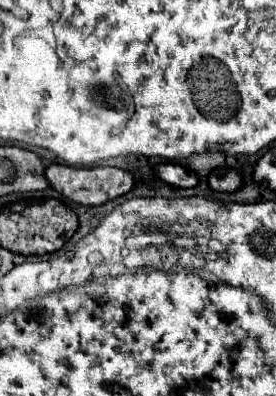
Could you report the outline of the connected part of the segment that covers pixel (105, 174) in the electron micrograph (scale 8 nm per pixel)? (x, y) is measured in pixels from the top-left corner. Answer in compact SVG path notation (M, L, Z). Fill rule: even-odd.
M51 164L51 166L47 166L45 174L55 190L59 190L63 196L71 198L73 202L87 204L87 206L105 204L107 200L127 194L135 186L133 174L127 170L121 170L121 168L73 168L73 166L65 166L65 164Z

